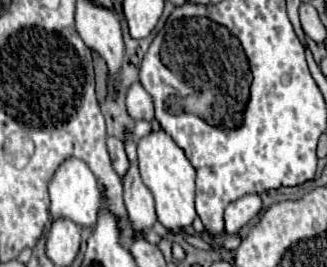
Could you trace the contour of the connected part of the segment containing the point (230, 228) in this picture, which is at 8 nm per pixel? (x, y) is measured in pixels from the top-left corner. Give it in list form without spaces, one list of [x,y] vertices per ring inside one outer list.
[[[244,195],[238,201],[232,201],[226,207],[224,219],[226,219],[226,233],[238,233],[252,217],[256,217],[262,209],[262,197],[260,195]]]

